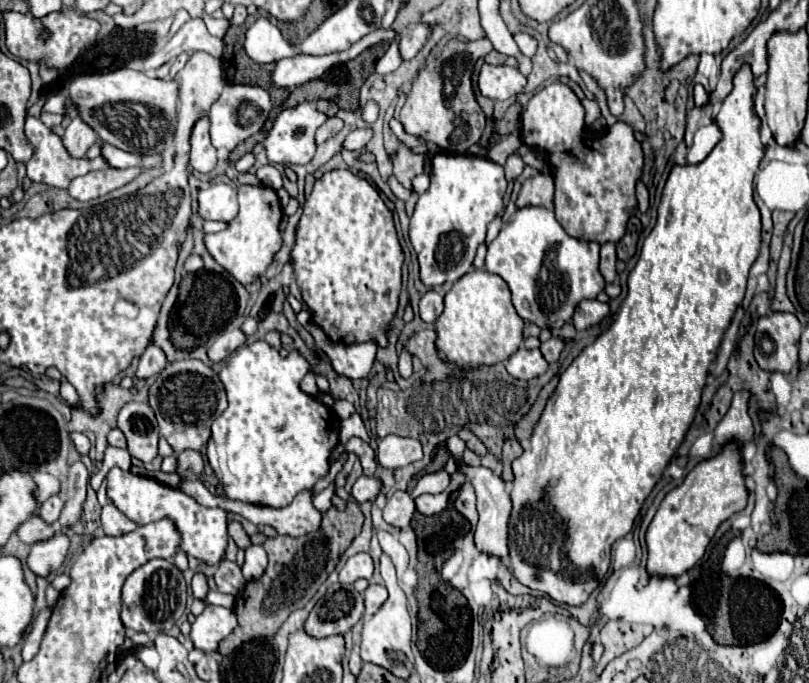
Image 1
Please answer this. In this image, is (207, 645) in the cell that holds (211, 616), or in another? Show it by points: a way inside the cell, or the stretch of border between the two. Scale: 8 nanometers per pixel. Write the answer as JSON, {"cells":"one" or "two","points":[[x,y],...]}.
{"cells":"one","points":[[202,631]]}

